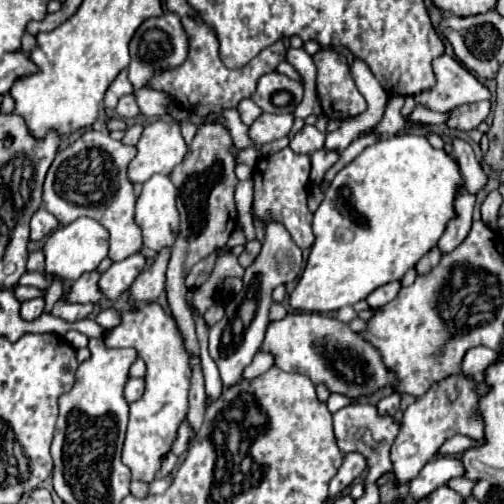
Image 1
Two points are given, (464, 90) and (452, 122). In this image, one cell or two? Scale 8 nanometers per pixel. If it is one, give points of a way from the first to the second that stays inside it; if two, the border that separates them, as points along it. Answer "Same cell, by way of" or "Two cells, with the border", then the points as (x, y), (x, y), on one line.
Two cells, with the border (448, 113), (451, 110), (453, 110), (453, 108), (462, 106), (463, 104), (472, 104), (482, 102), (483, 100), (489, 101)

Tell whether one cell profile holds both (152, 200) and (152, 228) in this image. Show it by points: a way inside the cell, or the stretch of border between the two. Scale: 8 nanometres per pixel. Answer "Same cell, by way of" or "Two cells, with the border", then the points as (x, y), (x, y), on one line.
Same cell, by way of (155, 229)

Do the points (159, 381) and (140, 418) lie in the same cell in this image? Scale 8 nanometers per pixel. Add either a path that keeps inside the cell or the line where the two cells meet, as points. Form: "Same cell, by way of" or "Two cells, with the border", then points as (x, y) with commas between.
Same cell, by way of (151, 401)

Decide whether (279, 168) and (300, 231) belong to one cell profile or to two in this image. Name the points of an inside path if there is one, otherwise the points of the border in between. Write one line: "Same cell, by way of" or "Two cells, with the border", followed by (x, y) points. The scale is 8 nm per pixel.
Same cell, by way of (303, 220)

